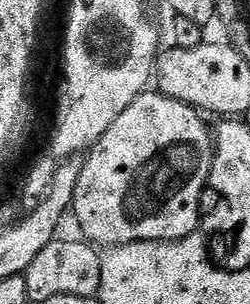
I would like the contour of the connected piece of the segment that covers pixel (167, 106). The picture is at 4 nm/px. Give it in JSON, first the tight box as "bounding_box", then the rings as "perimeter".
{"bounding_box":[71,93,216,249],"perimeter":[[[144,93],[136,97],[133,105],[129,105],[129,109],[125,109],[125,113],[121,113],[121,117],[117,117],[117,121],[113,121],[113,125],[109,125],[109,129],[96,141],[95,146],[86,152],[81,177],[77,177],[77,193],[71,202],[71,211],[73,216],[75,215],[76,221],[79,222],[80,229],[83,230],[82,238],[86,242],[98,245],[103,249],[120,247],[130,243],[168,243],[169,241],[177,241],[196,234],[201,227],[201,204],[209,181],[211,166],[215,160],[216,142],[213,138],[212,128],[210,126],[207,128],[203,124],[204,116],[196,108],[176,99],[171,99],[162,93],[151,94]]]}

